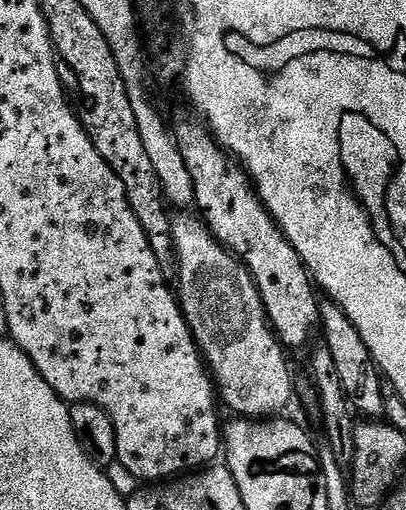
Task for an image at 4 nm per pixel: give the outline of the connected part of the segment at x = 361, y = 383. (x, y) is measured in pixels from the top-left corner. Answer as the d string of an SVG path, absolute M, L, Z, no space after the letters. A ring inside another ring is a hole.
M332 302L322 303L319 332L328 350L331 350L332 357L335 358L336 369L339 370L343 390L346 392L346 397L352 407L358 413L361 411L362 417L365 418L384 417L385 407L381 393L383 377L377 363L373 361L373 355L367 350L367 342L363 342L363 338L359 338L359 330L355 330L351 318L347 318L347 314L339 305Z

